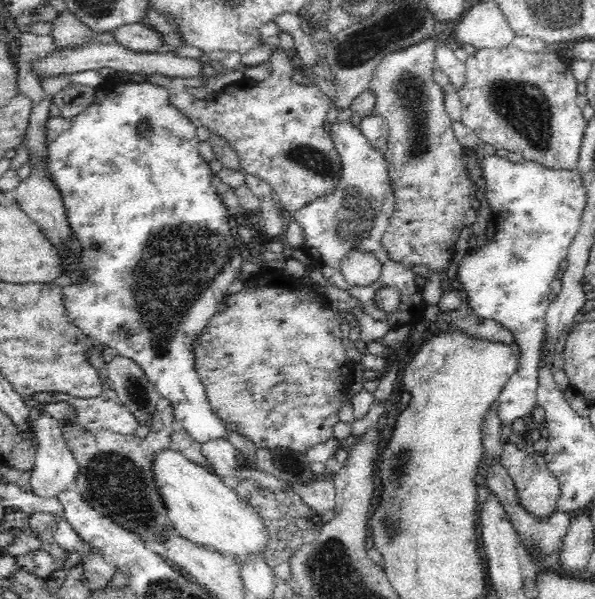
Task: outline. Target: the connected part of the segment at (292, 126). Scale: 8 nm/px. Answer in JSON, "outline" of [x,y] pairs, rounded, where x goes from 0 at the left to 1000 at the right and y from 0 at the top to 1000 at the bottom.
{"outline":[[[474,80],[459,85],[449,102],[455,112],[455,124],[439,135],[415,134],[413,130],[388,139],[365,154],[356,169],[346,165],[326,165],[318,149],[341,145],[341,134],[331,130],[281,130],[269,124],[247,127],[245,134],[274,144],[284,152],[281,170],[309,190],[324,210],[345,210],[355,222],[365,222],[398,252],[403,264],[405,282],[415,292],[435,295],[455,309],[457,321],[466,322],[466,331],[484,357],[503,354],[516,344],[523,344],[529,334],[553,327],[566,317],[573,299],[573,259],[563,245],[563,235],[556,229],[546,194],[560,177],[560,167],[536,150],[534,144],[513,144],[494,137],[489,124],[496,107],[482,87]]]}

